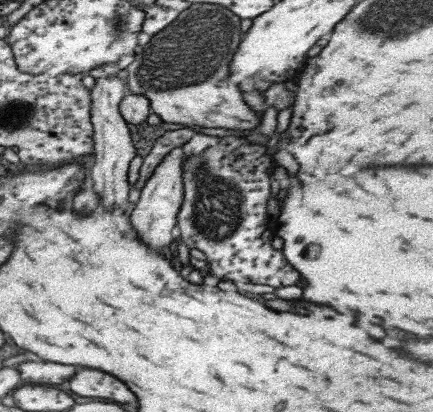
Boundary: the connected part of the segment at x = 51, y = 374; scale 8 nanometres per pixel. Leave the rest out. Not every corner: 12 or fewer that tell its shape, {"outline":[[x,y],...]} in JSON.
{"outline":[[48,361],[18,365],[22,383],[64,383],[78,369]]}

